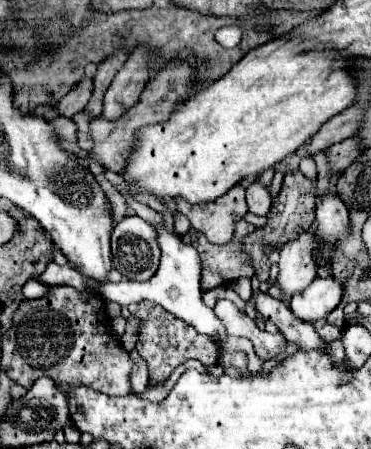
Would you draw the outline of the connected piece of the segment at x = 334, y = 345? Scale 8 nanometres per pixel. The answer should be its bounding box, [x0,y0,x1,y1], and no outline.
[325,338,345,366]

